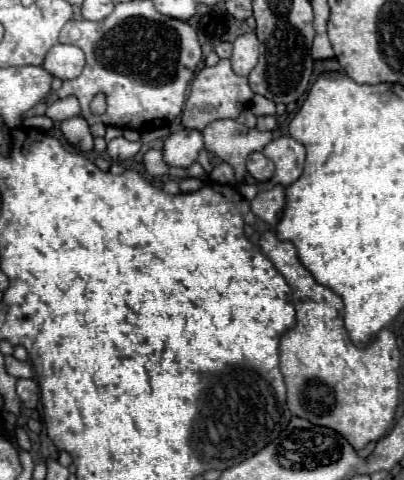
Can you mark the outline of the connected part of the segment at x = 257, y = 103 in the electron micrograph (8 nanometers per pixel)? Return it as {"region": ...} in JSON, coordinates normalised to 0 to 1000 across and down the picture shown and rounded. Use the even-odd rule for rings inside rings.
{"region":[[[631,200],[621,213],[621,233],[631,242],[661,242],[681,238],[681,217],[671,208],[656,208],[656,200]]]}

